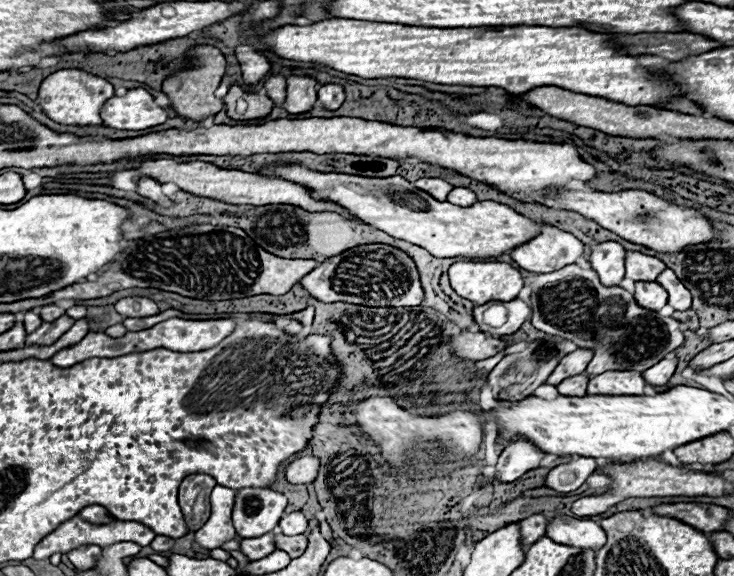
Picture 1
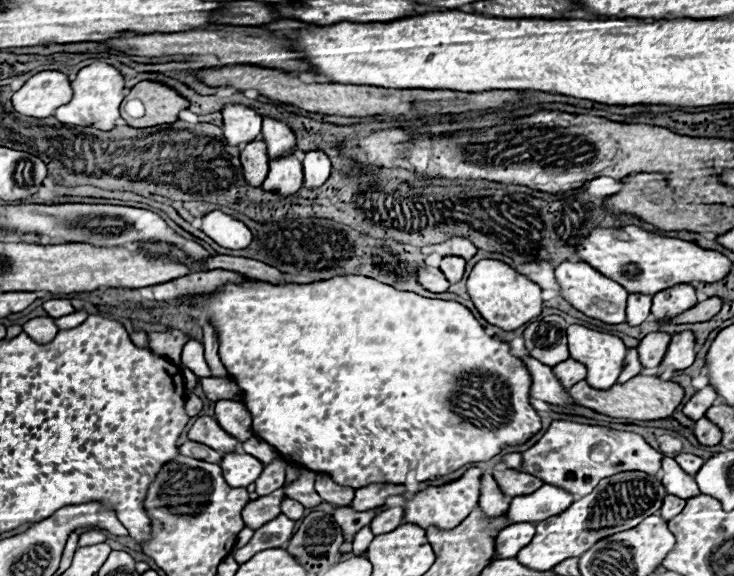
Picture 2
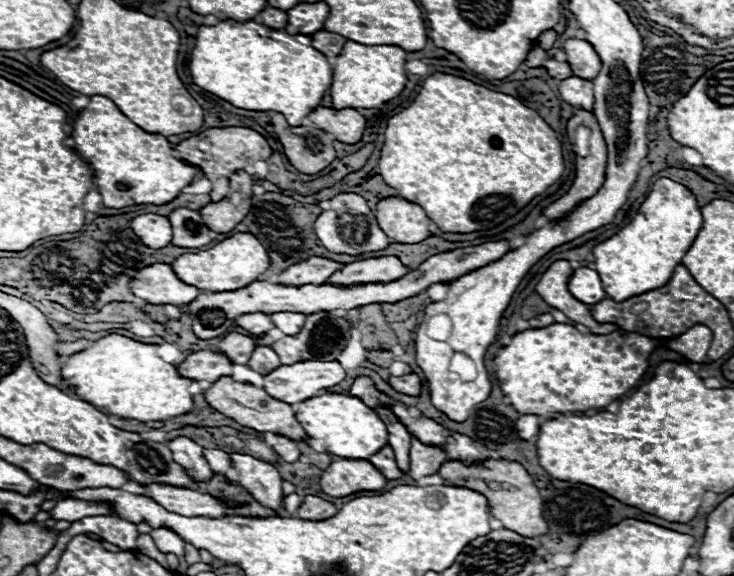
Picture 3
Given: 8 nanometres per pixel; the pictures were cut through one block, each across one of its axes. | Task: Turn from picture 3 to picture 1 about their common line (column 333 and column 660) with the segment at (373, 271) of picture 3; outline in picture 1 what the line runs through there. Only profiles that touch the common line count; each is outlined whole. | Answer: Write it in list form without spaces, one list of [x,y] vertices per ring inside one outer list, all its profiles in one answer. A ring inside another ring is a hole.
[[[666,268],[660,276],[658,276],[658,284],[664,284],[666,292],[668,292],[668,304],[674,308],[674,310],[688,310],[692,306],[692,296],[690,292],[686,290],[686,286],[676,278],[676,274]]]

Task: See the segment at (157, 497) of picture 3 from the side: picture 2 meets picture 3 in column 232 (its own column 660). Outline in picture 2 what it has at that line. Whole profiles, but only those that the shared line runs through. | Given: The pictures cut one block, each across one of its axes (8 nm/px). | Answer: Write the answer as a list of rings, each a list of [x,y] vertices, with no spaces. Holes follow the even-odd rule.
[[[668,494],[668,496],[664,498],[664,504],[662,504],[662,508],[660,508],[660,516],[662,516],[664,520],[672,520],[676,514],[680,514],[680,512],[682,512],[684,504],[686,504],[686,500],[682,500],[682,498],[676,498],[676,496]]]

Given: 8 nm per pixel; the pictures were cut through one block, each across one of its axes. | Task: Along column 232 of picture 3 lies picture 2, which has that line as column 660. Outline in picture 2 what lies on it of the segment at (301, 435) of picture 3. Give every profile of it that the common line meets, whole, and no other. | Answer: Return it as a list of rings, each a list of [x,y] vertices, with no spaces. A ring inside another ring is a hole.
[[[644,374],[634,376],[626,384],[616,384],[610,390],[594,390],[582,380],[580,384],[572,386],[568,392],[572,400],[580,406],[586,406],[594,412],[600,412],[612,418],[630,418],[630,420],[664,420],[672,416],[672,412],[680,406],[684,398],[684,388],[680,384],[658,380],[658,378],[644,376]]]

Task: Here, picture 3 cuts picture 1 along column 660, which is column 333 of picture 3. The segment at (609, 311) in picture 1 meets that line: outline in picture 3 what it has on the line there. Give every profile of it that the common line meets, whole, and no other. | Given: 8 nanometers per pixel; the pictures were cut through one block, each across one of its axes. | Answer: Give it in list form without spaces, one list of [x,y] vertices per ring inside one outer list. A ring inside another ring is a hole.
[[[316,312],[306,318],[306,326],[296,336],[284,336],[272,344],[282,364],[302,360],[336,360],[350,338],[352,326],[344,318]]]

